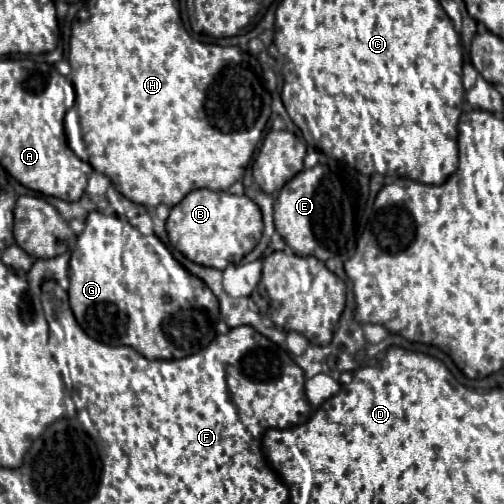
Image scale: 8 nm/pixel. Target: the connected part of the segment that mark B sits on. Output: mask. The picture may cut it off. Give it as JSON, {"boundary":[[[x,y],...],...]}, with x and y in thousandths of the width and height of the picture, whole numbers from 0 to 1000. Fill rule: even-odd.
{"boundary":[[[385,375],[341,411],[329,435],[329,458],[337,478],[325,490],[341,510],[337,486],[393,526],[444,534],[456,522],[476,522],[476,514],[512,486],[520,470],[520,423],[512,407],[484,387],[472,391],[448,379]]]}

